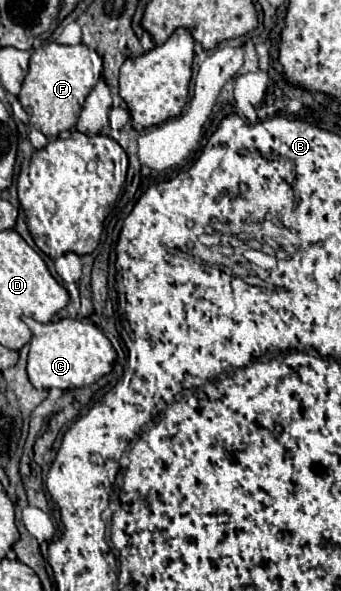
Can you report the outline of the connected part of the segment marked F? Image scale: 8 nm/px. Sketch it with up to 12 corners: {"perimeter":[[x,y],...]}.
{"perimeter":[[84,44],[30,56],[18,94],[30,124],[56,138],[78,122],[101,77]]}

